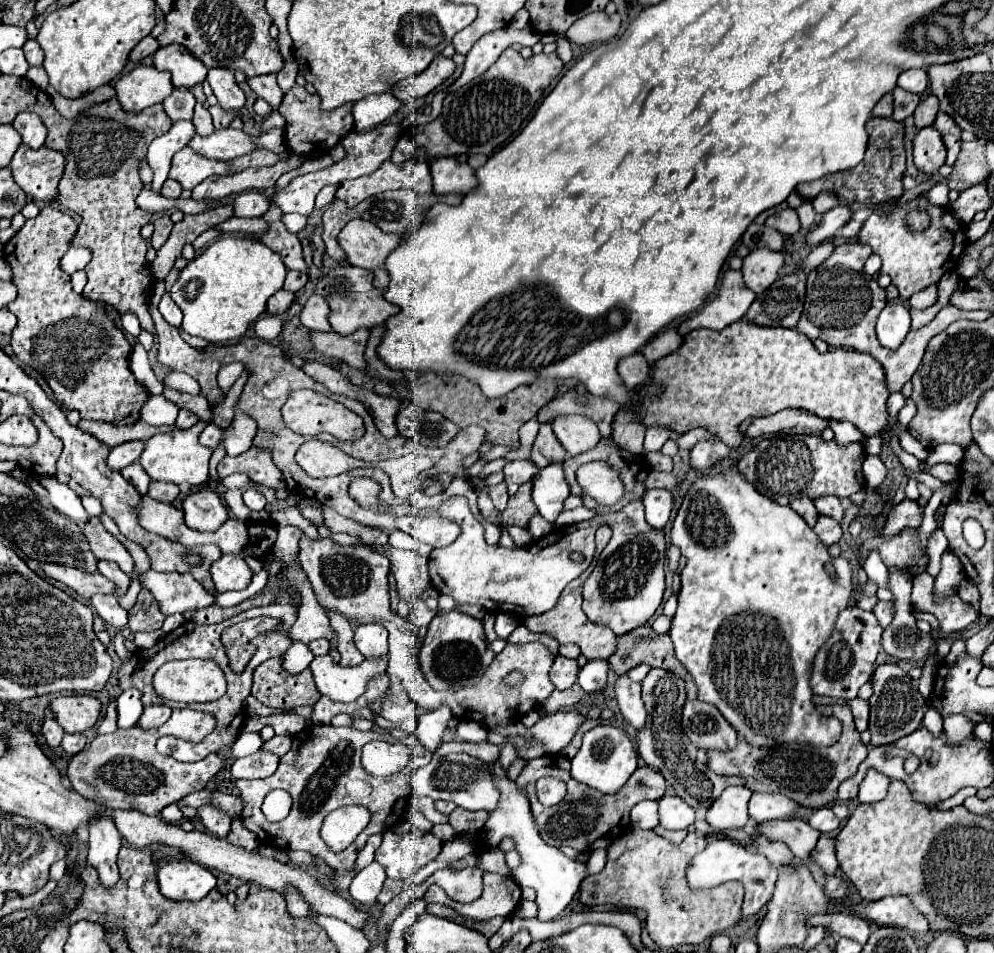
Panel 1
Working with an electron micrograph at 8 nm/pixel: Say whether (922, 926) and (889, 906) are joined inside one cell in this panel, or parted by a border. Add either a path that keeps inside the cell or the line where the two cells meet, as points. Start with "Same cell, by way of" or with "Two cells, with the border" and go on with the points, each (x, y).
Same cell, by way of (906, 916)

